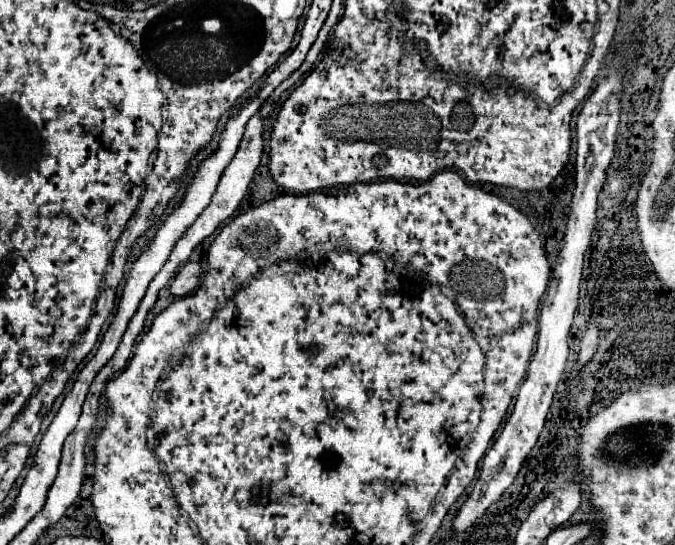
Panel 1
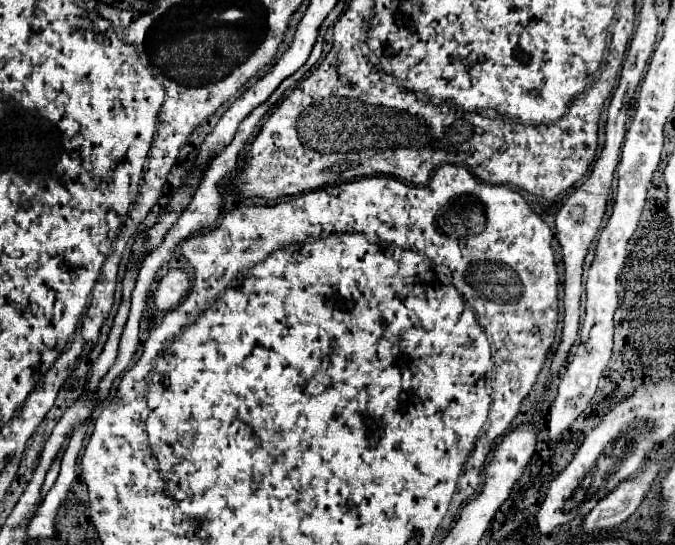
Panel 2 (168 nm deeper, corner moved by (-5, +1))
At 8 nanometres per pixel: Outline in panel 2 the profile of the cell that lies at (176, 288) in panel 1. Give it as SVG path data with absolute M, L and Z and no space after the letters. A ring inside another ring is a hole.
M169 270L163 280L153 290L153 300L157 310L171 310L175 308L189 292L191 278L183 270Z

